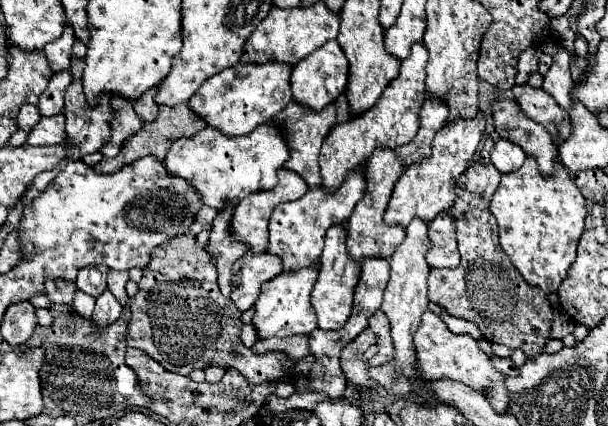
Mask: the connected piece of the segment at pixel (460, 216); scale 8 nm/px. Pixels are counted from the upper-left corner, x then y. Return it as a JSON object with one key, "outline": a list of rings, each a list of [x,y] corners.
{"outline":[[[471,163],[469,169],[455,183],[455,203],[447,211],[457,219],[457,243],[461,263],[457,269],[433,269],[429,275],[429,301],[443,307],[449,315],[467,319],[479,327],[483,337],[491,343],[507,345],[509,349],[523,349],[529,357],[543,351],[549,341],[553,309],[547,295],[539,287],[523,281],[511,259],[499,247],[497,223],[489,213],[491,195],[497,191],[501,173],[489,163]]]}

